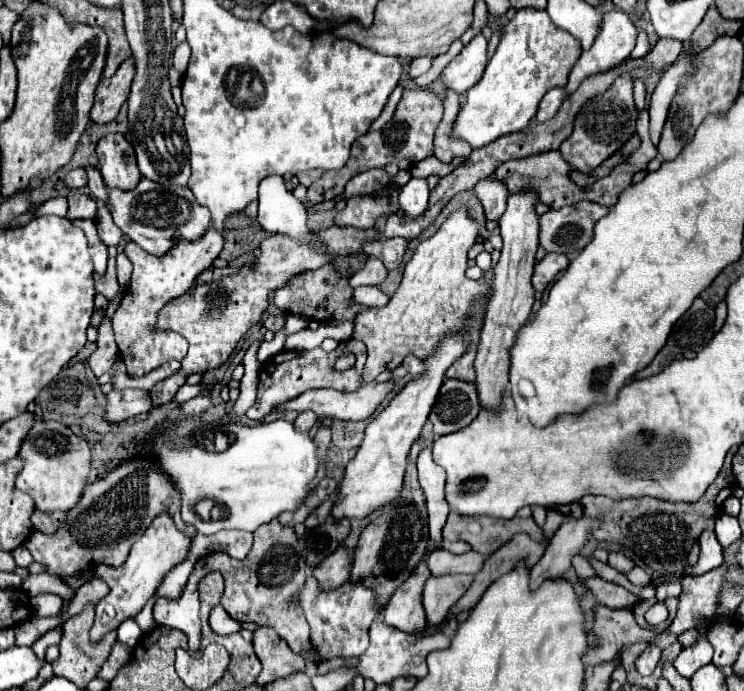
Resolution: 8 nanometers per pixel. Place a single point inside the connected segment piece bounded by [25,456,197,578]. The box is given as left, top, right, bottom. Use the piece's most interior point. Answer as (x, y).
(112, 514)

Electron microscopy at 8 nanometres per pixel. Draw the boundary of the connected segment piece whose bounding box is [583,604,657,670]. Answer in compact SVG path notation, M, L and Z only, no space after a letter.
M603 604L595 608L593 628L587 632L587 650L583 654L583 664L587 670L593 666L611 662L619 650L635 642L653 642L657 634L643 630L631 610L611 610Z

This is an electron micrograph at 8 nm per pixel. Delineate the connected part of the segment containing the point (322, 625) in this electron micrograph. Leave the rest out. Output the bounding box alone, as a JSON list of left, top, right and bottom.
[297,576,377,658]

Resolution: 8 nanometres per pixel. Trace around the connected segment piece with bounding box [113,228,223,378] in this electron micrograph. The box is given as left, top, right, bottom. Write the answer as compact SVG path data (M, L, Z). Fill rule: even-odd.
M209 228L203 234L203 238L195 240L195 242L179 242L163 258L151 256L135 242L129 242L125 246L123 252L133 264L133 276L131 276L131 284L123 296L123 302L113 316L113 330L115 330L115 340L117 340L117 346L123 354L123 360L127 364L127 372L131 378L143 376L167 360L183 360L185 358L187 348L189 348L187 340L183 336L179 336L177 332L155 330L157 314L169 300L183 296L193 286L193 280L203 270L211 268L213 260L219 256L221 248L223 248L223 234L217 232L215 228Z

